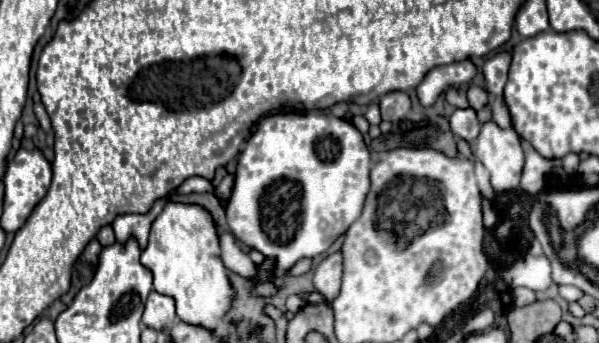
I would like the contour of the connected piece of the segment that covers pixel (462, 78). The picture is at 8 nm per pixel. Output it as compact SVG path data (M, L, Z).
M470 60L452 62L450 66L444 64L444 66L432 68L426 74L426 78L422 80L422 84L416 88L420 104L432 106L442 92L446 92L448 88L454 88L454 86L468 84L474 78L474 74L476 74L476 66Z

